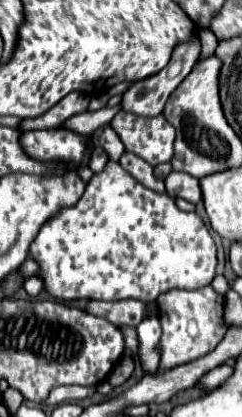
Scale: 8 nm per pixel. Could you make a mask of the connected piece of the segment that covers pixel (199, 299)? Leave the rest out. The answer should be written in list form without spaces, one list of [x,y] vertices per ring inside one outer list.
[[[204,286],[200,290],[168,290],[168,294],[160,294],[158,298],[158,308],[160,308],[160,322],[162,322],[162,340],[160,340],[160,370],[156,374],[162,374],[162,370],[176,368],[180,364],[192,362],[210,350],[216,348],[216,344],[222,340],[226,334],[226,324],[224,324],[224,298],[212,290],[212,286]]]

